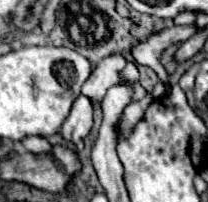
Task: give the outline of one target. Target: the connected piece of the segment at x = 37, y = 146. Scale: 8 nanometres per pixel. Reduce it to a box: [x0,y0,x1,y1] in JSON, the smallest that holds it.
[21,137,51,153]

